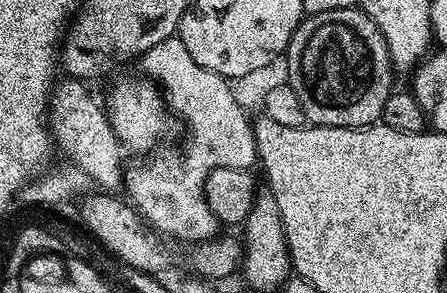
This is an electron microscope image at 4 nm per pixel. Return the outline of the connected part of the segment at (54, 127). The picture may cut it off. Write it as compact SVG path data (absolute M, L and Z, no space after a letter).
M61 76L53 84L46 120L55 148L59 152L61 149L64 157L92 178L101 190L116 191L124 183L125 166L120 165L122 146L114 135L114 127L108 122L105 106L101 102L99 105L88 89L91 88L76 77Z

